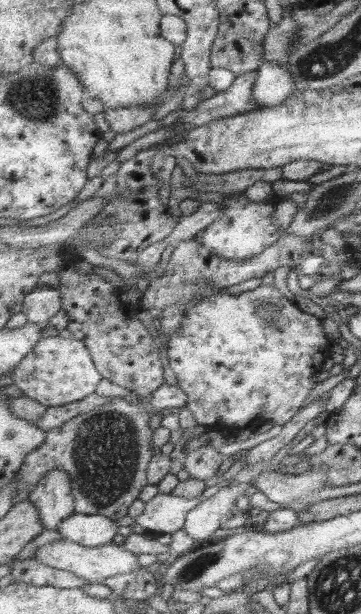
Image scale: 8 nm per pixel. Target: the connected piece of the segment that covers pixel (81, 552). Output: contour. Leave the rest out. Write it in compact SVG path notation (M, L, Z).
M62 538L59 541L42 546L36 555L33 555L33 559L39 559L39 561L57 569L69 570L91 582L101 582L104 578L135 572L142 568L137 554L128 550L126 546L117 546L117 544L111 543L99 547L89 547L82 546L69 538Z

